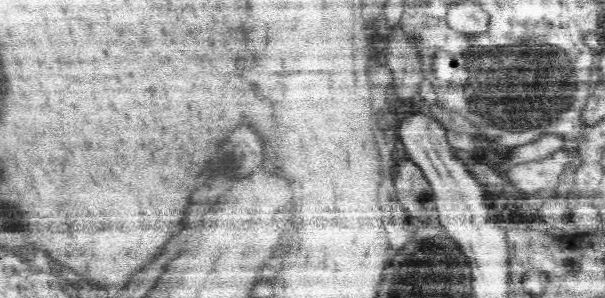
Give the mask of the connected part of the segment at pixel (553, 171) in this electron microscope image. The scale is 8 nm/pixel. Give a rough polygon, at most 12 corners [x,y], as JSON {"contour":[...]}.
{"contour":[[561,149],[511,165],[507,170],[523,193],[553,188],[567,162],[578,155]]}

